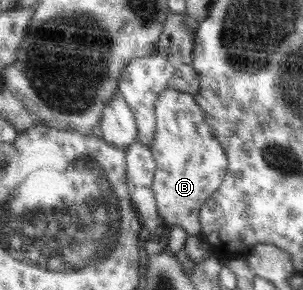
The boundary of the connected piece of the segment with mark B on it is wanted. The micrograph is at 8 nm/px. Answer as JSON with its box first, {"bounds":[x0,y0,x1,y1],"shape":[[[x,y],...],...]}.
{"bounds":[149,89,227,236],"shape":[[[165,89],[157,97],[154,107],[155,136],[149,148],[156,166],[151,188],[157,212],[166,225],[178,225],[188,236],[198,236],[201,233],[200,208],[219,188],[227,172],[224,148],[205,121],[204,110],[198,106],[193,94]]]}

